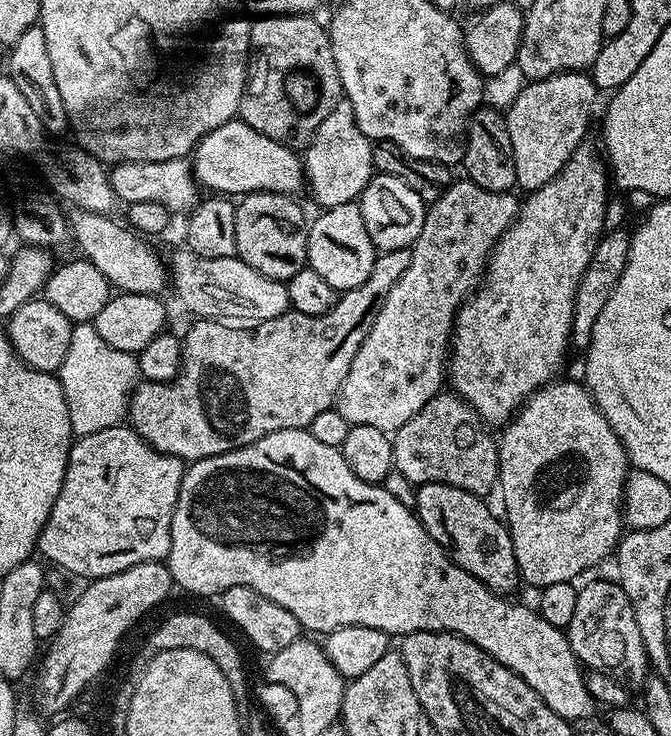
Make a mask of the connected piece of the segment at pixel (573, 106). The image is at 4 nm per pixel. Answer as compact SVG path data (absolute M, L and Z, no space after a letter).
M587 71L559 72L523 86L508 112L506 108L506 123L514 150L516 183L529 193L550 183L566 166L578 145L585 143L587 136L584 135L592 120L598 89Z

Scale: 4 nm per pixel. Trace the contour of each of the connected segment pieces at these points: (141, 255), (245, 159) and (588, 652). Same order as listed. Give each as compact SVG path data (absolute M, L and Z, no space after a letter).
M69 207L66 212L66 219L68 222L68 226L70 229L71 239L74 241L76 239L76 244L80 247L79 255L83 257L83 259L89 260L94 266L98 266L98 270L102 270L102 274L106 279L108 279L108 283L112 285L113 289L119 290L120 292L129 292L130 294L150 294L151 296L155 296L157 294L163 293L163 288L167 289L170 284L170 272L166 267L166 260L159 256L158 253L155 252L154 249L151 248L151 243L145 242L137 233L133 232L130 228L126 227L123 223L115 224L114 221L109 215L103 214L101 212L87 212L86 210L82 210L81 208L73 208Z
M242 119L231 120L218 130L210 130L196 143L190 156L192 173L196 175L197 185L204 184L216 194L236 198L250 192L282 192L296 194L299 188L305 187L304 165L301 157L282 142L258 134Z
M615 579L592 580L579 589L574 618L570 618L566 635L581 665L605 672L611 680L625 686L640 686L648 679L650 661L638 630L638 618L634 618L634 606L626 598L626 590Z

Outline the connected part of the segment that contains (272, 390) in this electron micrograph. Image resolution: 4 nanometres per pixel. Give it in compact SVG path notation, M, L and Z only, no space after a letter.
M411 248L379 253L374 266L370 270L370 278L366 278L366 282L362 282L362 286L354 286L349 292L339 293L336 297L335 306L330 310L326 310L326 314L321 316L311 316L310 314L289 310L282 313L278 318L261 320L251 326L229 326L227 323L218 320L197 319L192 322L196 324L190 325L188 333L183 333L182 336L180 371L176 373L171 382L149 380L137 383L128 402L127 423L151 448L158 450L162 454L177 456L179 460L185 462L205 460L211 456L226 454L235 448L244 448L248 444L253 444L262 438L266 438L266 434L274 434L278 430L307 429L308 424L314 422L314 418L318 418L318 414L322 414L322 410L335 405L336 394L346 378L346 370L350 370L350 362L354 362L354 354L358 354L358 346L362 346L362 342L366 342L366 334L370 334L370 326L374 326L374 322L378 318L378 310L382 310L382 302L386 302L386 294L390 294L390 290L394 290L394 282L398 282L398 278L402 278L402 274L406 274L406 266L410 266L411 257Z

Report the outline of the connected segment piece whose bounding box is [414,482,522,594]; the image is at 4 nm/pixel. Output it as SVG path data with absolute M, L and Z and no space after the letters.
M430 482L416 488L414 511L417 518L422 522L422 526L430 534L430 538L434 538L434 542L441 544L452 561L458 566L462 566L462 570L474 574L474 578L478 578L492 592L512 594L512 591L518 586L521 587L522 584L520 568L516 565L514 558L512 535L508 533L507 523L499 515L496 517L484 503L485 501L481 497L470 494L458 486Z

